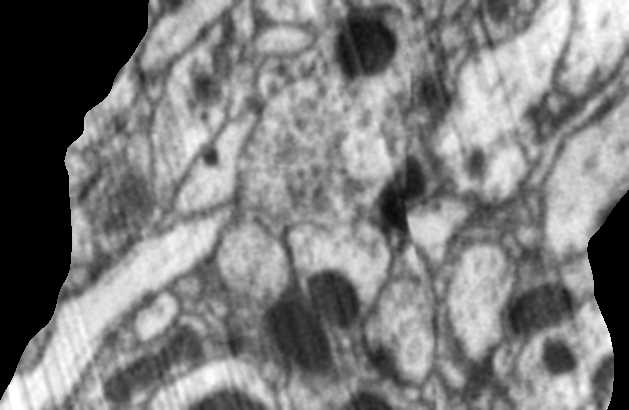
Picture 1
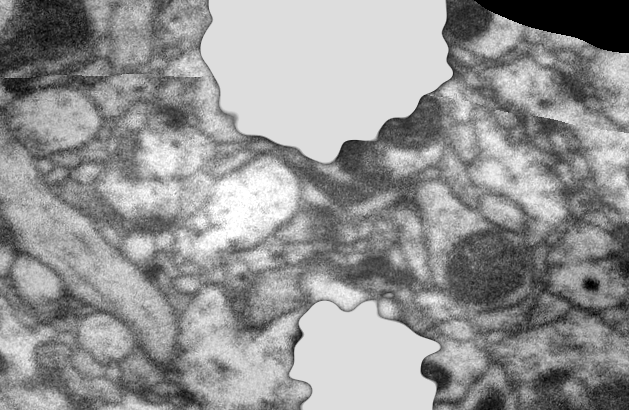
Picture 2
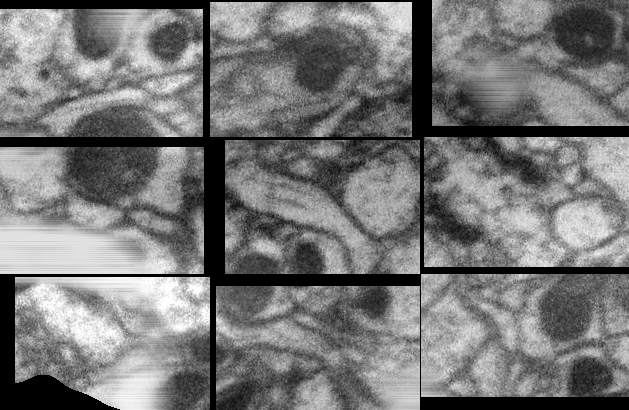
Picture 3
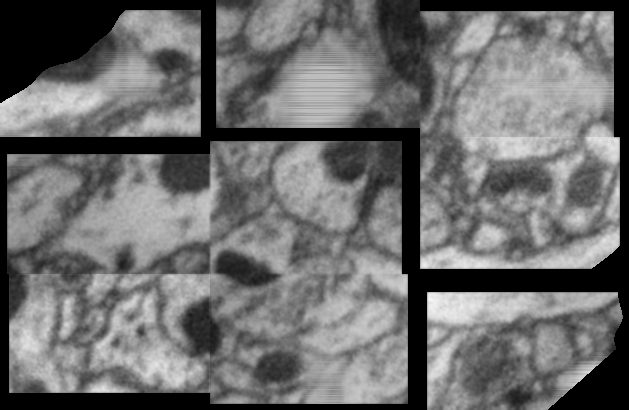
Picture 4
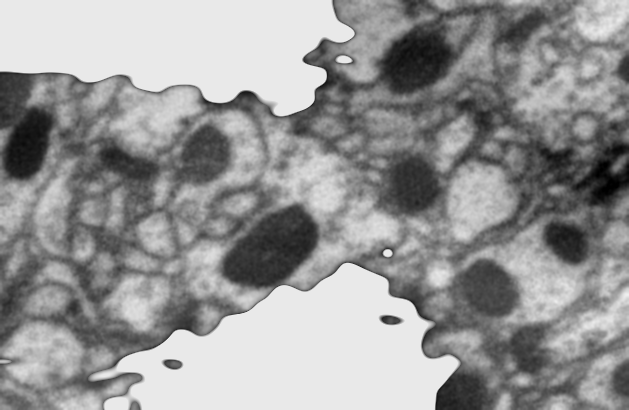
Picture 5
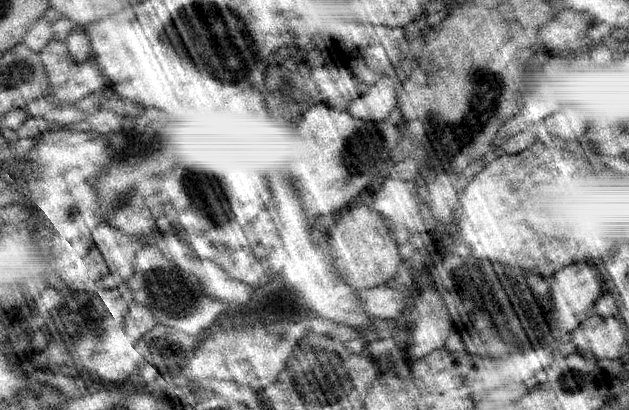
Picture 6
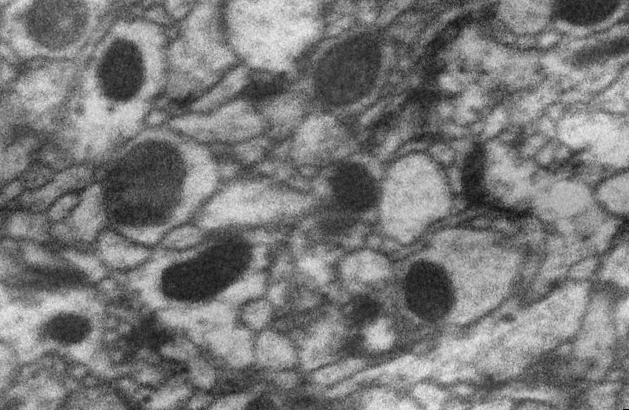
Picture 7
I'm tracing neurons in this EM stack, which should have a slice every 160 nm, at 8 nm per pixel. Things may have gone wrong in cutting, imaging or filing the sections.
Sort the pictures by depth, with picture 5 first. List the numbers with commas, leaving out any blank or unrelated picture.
5, 7, 3, 2, 6, 4, 1

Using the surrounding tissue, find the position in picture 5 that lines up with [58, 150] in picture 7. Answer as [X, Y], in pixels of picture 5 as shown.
[115, 138]

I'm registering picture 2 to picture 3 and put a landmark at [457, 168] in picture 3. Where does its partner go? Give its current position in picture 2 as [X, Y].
[164, 192]

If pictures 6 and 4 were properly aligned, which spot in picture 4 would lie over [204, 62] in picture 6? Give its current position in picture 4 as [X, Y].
[200, 183]

